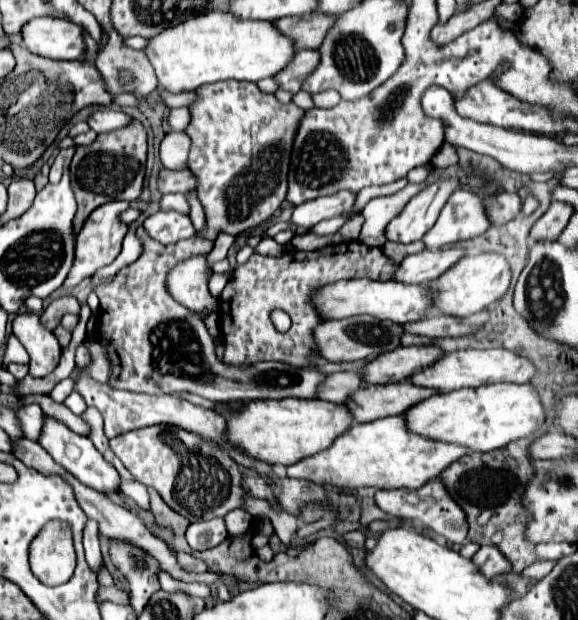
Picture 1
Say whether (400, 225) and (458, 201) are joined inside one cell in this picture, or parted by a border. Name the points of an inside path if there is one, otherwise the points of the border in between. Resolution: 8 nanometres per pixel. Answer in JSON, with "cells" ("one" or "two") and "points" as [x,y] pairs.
{"cells":"two","points":[[422,241],[423,236],[435,225],[449,196],[459,186]]}

